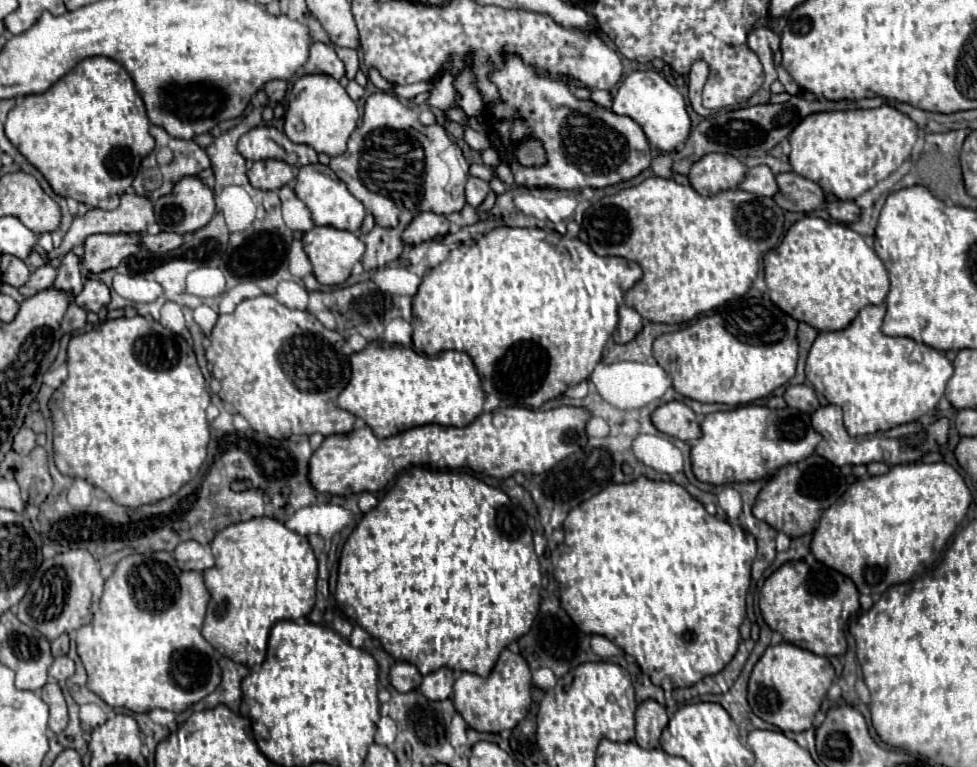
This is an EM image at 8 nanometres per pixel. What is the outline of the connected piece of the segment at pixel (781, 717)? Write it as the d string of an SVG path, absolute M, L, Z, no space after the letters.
M786 642L768 646L750 674L748 704L758 718L778 726L782 732L804 732L812 728L814 714L818 712L826 690L834 682L834 676L834 668L824 656L816 656Z

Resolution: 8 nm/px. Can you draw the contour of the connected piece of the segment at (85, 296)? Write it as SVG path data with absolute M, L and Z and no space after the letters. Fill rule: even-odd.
M88 278L84 282L84 290L76 296L74 302L88 312L98 312L102 306L106 306L110 302L110 290L104 282L100 282L96 278Z

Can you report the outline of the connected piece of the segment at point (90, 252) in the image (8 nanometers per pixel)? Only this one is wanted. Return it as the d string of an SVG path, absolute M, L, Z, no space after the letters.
M94 234L84 242L86 254L82 266L94 274L116 268L124 258L136 254L142 246L132 234Z

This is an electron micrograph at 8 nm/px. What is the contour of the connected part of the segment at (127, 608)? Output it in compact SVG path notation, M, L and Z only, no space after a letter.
M170 552L140 554L134 560L130 560L130 556L122 558L104 584L104 594L92 622L76 630L78 656L88 672L88 688L108 706L124 706L132 712L148 712L154 708L184 712L188 706L206 698L220 684L220 668L214 658L214 648L202 638L202 622L208 602L210 594L202 574L182 572Z

